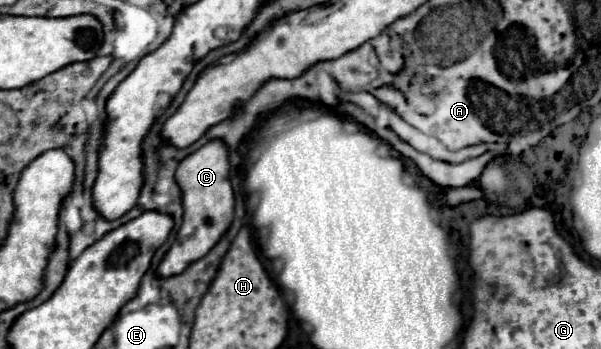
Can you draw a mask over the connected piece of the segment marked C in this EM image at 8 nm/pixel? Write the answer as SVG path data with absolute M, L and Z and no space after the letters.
M211 140L197 152L189 154L175 170L175 180L181 188L181 204L183 204L183 224L177 232L177 238L171 250L165 254L157 268L157 276L169 278L181 274L189 264L201 260L223 236L223 232L233 222L233 190L227 182L229 176L229 160L227 148L221 140Z

